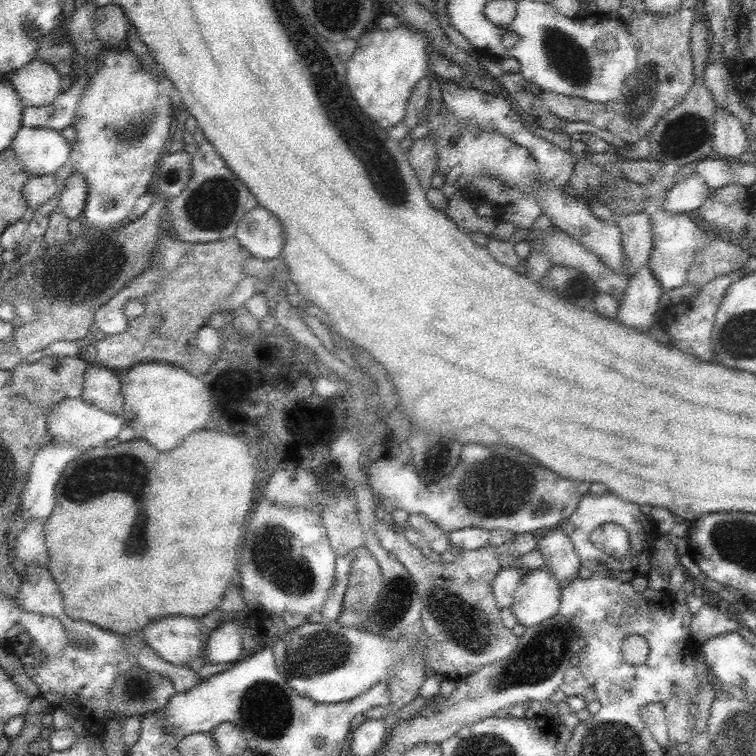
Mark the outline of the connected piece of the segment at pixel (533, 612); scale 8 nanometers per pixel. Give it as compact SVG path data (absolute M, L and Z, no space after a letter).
M544 569L526 570L515 590L511 609L520 624L534 626L559 609L562 583Z

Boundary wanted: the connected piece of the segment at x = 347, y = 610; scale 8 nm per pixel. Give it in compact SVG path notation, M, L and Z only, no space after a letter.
M362 546L354 552L356 559L352 564L348 588L336 620L347 628L360 628L366 624L378 606L383 583L381 567L367 548Z

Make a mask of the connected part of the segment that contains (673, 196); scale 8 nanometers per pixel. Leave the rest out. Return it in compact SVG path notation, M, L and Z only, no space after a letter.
M690 174L677 180L665 193L667 197L661 207L672 214L685 214L695 213L712 190L701 176Z

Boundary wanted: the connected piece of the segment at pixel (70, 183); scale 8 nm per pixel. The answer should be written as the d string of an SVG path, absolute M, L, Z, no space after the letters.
M76 170L63 183L63 189L58 193L58 207L69 221L76 220L83 213L87 199L85 178Z

